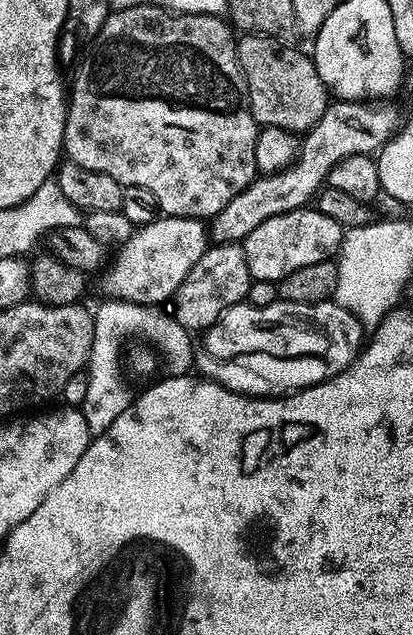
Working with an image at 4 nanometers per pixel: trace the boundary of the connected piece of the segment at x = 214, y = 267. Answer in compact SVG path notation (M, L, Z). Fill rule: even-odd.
M222 242L210 245L199 264L195 264L191 272L187 272L187 280L183 280L183 284L179 284L179 288L173 293L173 318L183 324L185 330L203 332L211 324L215 324L227 308L244 303L248 299L250 281L247 256L240 244Z

